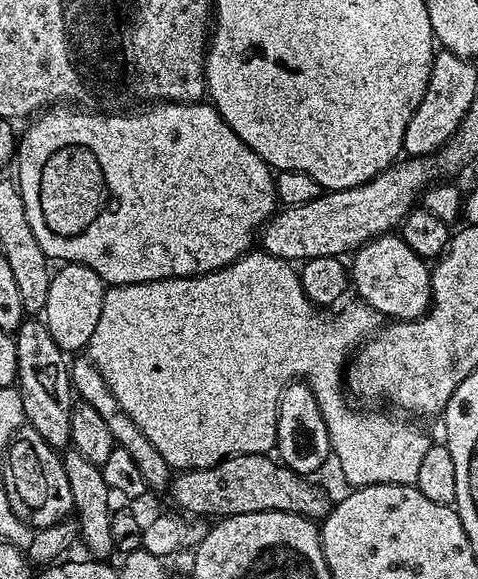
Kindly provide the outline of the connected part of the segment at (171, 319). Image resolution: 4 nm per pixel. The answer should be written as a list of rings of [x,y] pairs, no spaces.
[[[252,250],[246,256],[234,260],[232,264],[226,264],[221,270],[210,272],[204,276],[178,276],[172,280],[154,280],[144,284],[116,284],[108,287],[104,294],[97,328],[85,347],[85,356],[86,359],[95,363],[97,370],[101,370],[105,382],[109,384],[109,390],[113,390],[113,398],[117,398],[117,402],[121,402],[121,410],[125,410],[125,414],[129,414],[129,418],[133,418],[133,422],[137,422],[137,426],[141,426],[145,438],[149,438],[149,442],[153,442],[153,446],[157,446],[157,450],[161,450],[161,458],[165,458],[165,462],[171,465],[172,469],[208,468],[214,464],[220,464],[222,460],[228,460],[230,456],[244,456],[250,452],[270,453],[275,447],[277,410],[281,394],[287,384],[302,382],[311,387],[317,398],[317,406],[321,406],[321,414],[325,418],[325,426],[329,430],[331,451],[334,459],[336,461],[339,459],[339,468],[343,471],[344,478],[351,483],[352,489],[374,484],[414,484],[421,467],[421,461],[425,459],[425,450],[429,450],[432,446],[432,437],[427,437],[415,425],[418,423],[408,422],[406,419],[403,419],[404,421],[394,420],[393,417],[386,416],[383,410],[358,412],[357,409],[347,405],[345,365],[359,345],[379,331],[381,327],[379,313],[362,302],[355,302],[352,308],[345,309],[340,314],[339,320],[322,320],[315,312],[318,312],[316,305],[312,304],[311,299],[305,294],[299,281],[298,271],[288,261],[279,260],[276,256],[271,256],[262,250]]]

